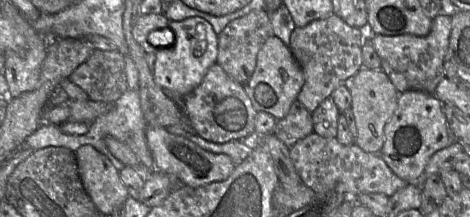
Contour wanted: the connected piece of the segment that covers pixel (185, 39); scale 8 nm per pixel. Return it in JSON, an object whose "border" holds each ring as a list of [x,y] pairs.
{"border":[[[200,17],[170,21],[168,28],[175,34],[175,41],[171,47],[155,53],[154,82],[185,97],[203,81],[208,69],[217,63],[218,34],[208,21]]]}

